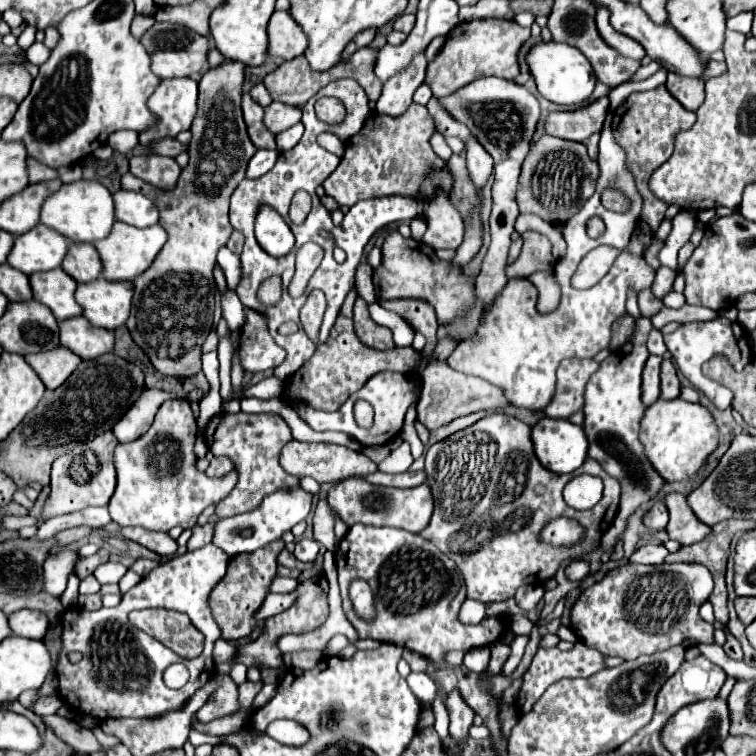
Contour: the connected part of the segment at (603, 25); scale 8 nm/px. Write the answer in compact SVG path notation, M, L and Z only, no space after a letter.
M600 8L598 12L596 12L596 28L598 28L598 34L600 34L600 38L604 38L604 42L608 42L608 46L612 46L616 52L620 52L620 54L624 54L624 56L628 56L628 58L632 58L632 60L642 60L646 54L644 54L644 48L638 44L638 42L634 42L632 38L628 38L628 36L624 36L624 34L618 34L612 26L610 26L610 22L608 22L608 10L604 10L604 8Z

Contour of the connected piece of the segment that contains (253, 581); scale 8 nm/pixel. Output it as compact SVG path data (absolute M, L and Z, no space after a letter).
M284 540L270 542L268 546L250 552L250 554L238 554L230 558L228 562L228 572L226 576L216 584L216 588L210 594L210 608L214 614L214 620L218 622L222 630L224 640L240 640L248 636L256 624L254 612L260 608L268 594L268 586L272 578L276 576L276 556L284 548Z

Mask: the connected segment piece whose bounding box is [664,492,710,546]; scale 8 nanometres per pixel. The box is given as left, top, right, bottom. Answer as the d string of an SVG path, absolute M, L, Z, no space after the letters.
M670 492L666 494L664 502L670 512L670 522L666 530L672 540L678 540L682 546L688 546L704 540L710 534L710 526L694 516L690 506L686 504L686 496L682 496L680 492Z

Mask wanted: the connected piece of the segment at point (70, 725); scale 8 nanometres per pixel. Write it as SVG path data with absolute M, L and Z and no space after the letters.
M54 714L54 716L40 716L40 718L46 724L46 728L54 730L54 734L58 738L64 738L64 742L68 742L68 746L72 746L78 754L92 754L92 752L100 750L100 744L94 738L94 734L88 728L78 726L74 720L62 718L58 714Z

